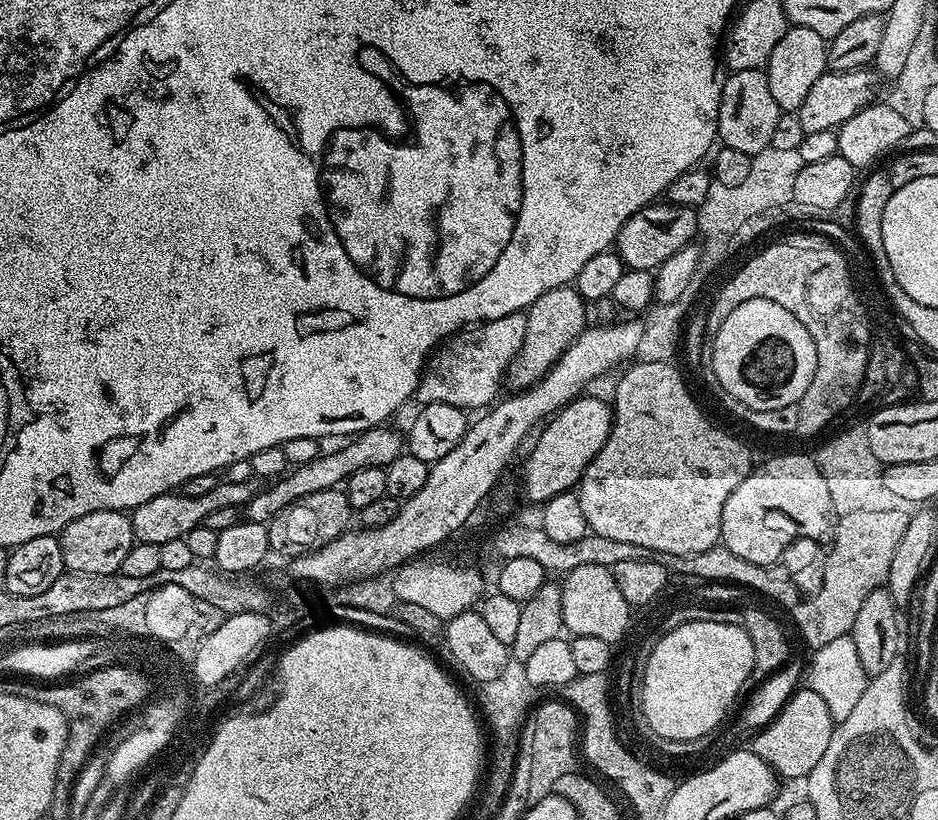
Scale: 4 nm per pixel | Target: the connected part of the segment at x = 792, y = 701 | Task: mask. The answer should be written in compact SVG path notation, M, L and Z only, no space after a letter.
M807 686L796 688L785 702L783 708L767 725L759 729L751 738L751 751L762 758L776 773L777 777L788 780L803 781L818 766L822 754L826 754L826 746L830 746L834 721L830 718L830 710L826 702L814 690Z

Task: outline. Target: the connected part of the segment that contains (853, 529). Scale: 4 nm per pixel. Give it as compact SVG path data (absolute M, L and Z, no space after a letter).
M854 510L839 517L838 528L845 536L837 535L832 553L827 553L828 576L824 576L824 588L820 588L820 596L812 604L796 608L796 614L790 618L798 632L808 632L804 640L826 646L826 642L851 633L854 618L858 618L858 610L866 602L866 594L887 581L894 549L906 530L908 517L909 513L902 510Z

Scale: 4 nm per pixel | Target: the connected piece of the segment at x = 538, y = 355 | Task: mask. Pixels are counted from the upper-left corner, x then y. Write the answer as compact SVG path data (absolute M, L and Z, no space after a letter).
M565 286L540 295L526 310L527 328L521 350L511 361L506 382L514 390L523 390L536 384L548 373L558 358L573 344L587 327L587 301L581 298L575 287Z

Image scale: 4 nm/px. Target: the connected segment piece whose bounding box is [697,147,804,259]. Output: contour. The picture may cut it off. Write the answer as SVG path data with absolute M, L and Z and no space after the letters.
M767 148L760 151L756 156L752 157L749 176L739 186L725 186L721 183L712 181L708 190L708 196L697 211L697 227L701 239L706 240L707 248L704 248L705 257L708 259L718 257L728 246L727 241L740 229L747 225L751 215L760 213L771 213L772 210L790 204L793 201L795 179L804 163L802 156L796 150L774 150Z

